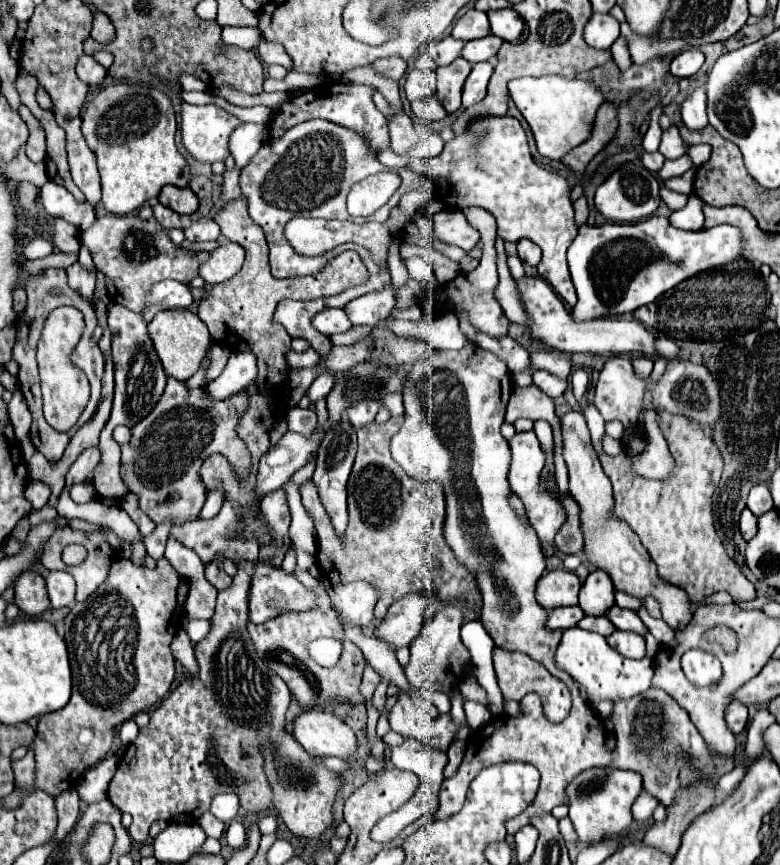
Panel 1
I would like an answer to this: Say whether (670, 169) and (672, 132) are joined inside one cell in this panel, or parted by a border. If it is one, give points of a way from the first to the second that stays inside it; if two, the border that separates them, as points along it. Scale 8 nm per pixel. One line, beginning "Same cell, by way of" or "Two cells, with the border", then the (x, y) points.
Two cells, with the border (665, 159), (675, 160), (681, 158), (684, 154), (687, 153)

